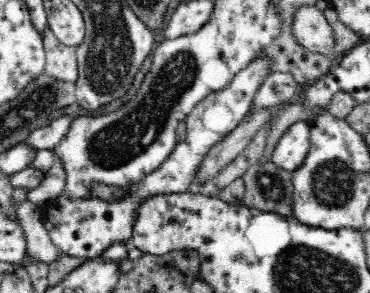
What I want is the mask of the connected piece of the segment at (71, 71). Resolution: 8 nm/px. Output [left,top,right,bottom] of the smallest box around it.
[42,26,78,85]

